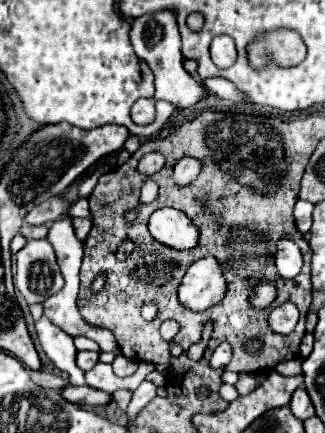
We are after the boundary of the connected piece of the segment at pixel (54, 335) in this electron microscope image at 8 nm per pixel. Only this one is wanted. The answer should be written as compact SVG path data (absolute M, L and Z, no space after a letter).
M42 317L36 323L36 331L38 331L38 339L40 345L44 349L44 353L48 355L48 359L60 369L66 371L68 383L70 385L86 385L84 381L84 371L76 365L76 347L74 341L68 333L64 333L60 327L56 327L52 321L48 321L46 317Z

